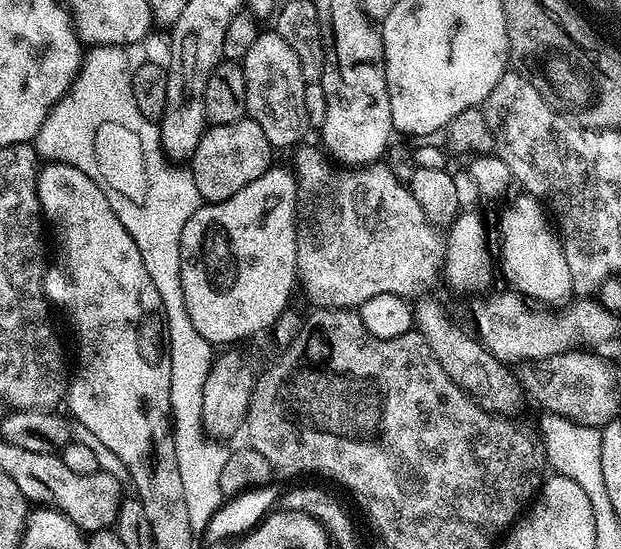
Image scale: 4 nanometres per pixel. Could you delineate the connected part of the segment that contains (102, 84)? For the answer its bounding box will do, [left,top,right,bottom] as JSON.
[35,44,230,530]

